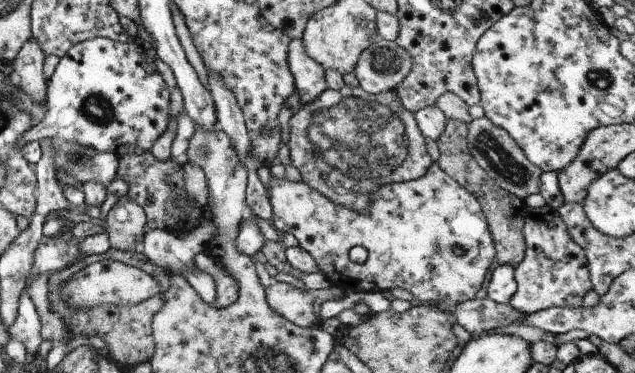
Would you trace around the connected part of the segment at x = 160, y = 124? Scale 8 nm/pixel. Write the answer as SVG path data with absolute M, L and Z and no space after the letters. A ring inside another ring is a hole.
M97 37L73 45L60 61L47 82L48 111L46 117L33 125L18 145L44 138L76 143L96 151L114 153L117 158L124 155L142 155L160 139L169 123L169 101L171 88L156 68L157 53L150 39L142 37L132 43L120 43L110 38Z

